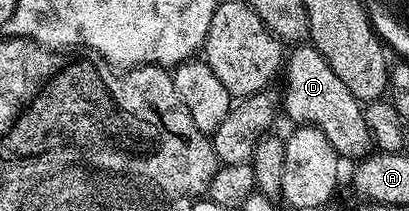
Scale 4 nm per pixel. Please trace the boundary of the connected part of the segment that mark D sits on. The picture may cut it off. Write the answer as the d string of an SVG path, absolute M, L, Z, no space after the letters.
M301 43L296 46L293 54L288 54L287 68L284 70L285 97L283 93L283 109L289 112L293 123L315 124L321 129L327 139L331 139L331 147L335 147L338 158L345 157L350 163L365 160L370 153L374 152L373 136L367 127L367 119L362 102L347 91L347 87L331 71L331 67L323 59L318 49L312 44Z

